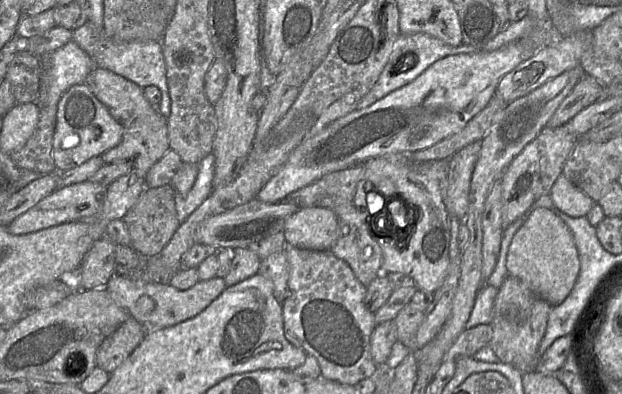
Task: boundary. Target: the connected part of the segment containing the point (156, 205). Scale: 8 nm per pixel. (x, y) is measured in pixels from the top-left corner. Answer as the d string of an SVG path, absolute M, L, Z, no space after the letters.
M172 184L144 190L135 205L123 218L128 229L130 247L143 257L152 257L159 254L172 239L181 222L177 218L175 209L176 190Z

